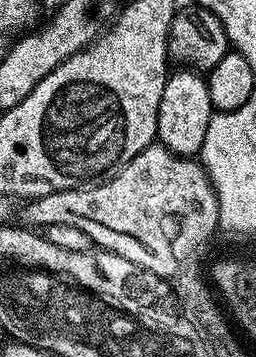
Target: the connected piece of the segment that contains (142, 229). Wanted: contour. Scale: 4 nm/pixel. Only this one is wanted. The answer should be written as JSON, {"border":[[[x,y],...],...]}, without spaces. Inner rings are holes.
{"border":[[[159,144],[147,146],[142,152],[138,152],[138,156],[134,156],[134,160],[127,162],[121,170],[116,171],[115,174],[103,182],[81,186],[75,190],[56,190],[53,194],[43,194],[40,198],[25,201],[21,206],[24,206],[20,210],[19,225],[21,227],[47,228],[54,224],[74,224],[74,228],[82,228],[82,232],[86,232],[86,236],[90,236],[90,240],[99,249],[107,250],[110,254],[122,256],[126,260],[130,260],[134,264],[146,268],[150,272],[154,272],[158,277],[165,280],[171,279],[178,272],[178,260],[181,259],[178,258],[178,234],[182,232],[184,226],[220,226],[216,194],[212,191],[212,183],[208,181],[208,173],[204,170],[203,165],[191,157],[173,154],[171,150]]]}

